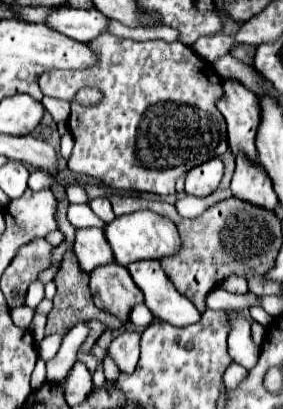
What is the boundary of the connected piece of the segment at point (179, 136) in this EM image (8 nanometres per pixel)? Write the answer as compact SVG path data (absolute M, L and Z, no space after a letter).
M110 32L108 36L100 36L100 40L92 40L88 46L98 54L100 62L96 66L86 68L84 72L52 70L40 78L42 92L52 98L72 102L74 94L84 86L94 86L104 94L102 102L96 106L82 106L72 102L68 128L74 138L74 150L68 158L68 168L74 174L92 176L114 190L152 192L166 196L176 194L174 182L178 176L228 150L226 122L214 104L222 92L220 76L214 74L212 64L208 64L204 58L198 58L190 46L180 42L168 44L162 40L124 40Z

